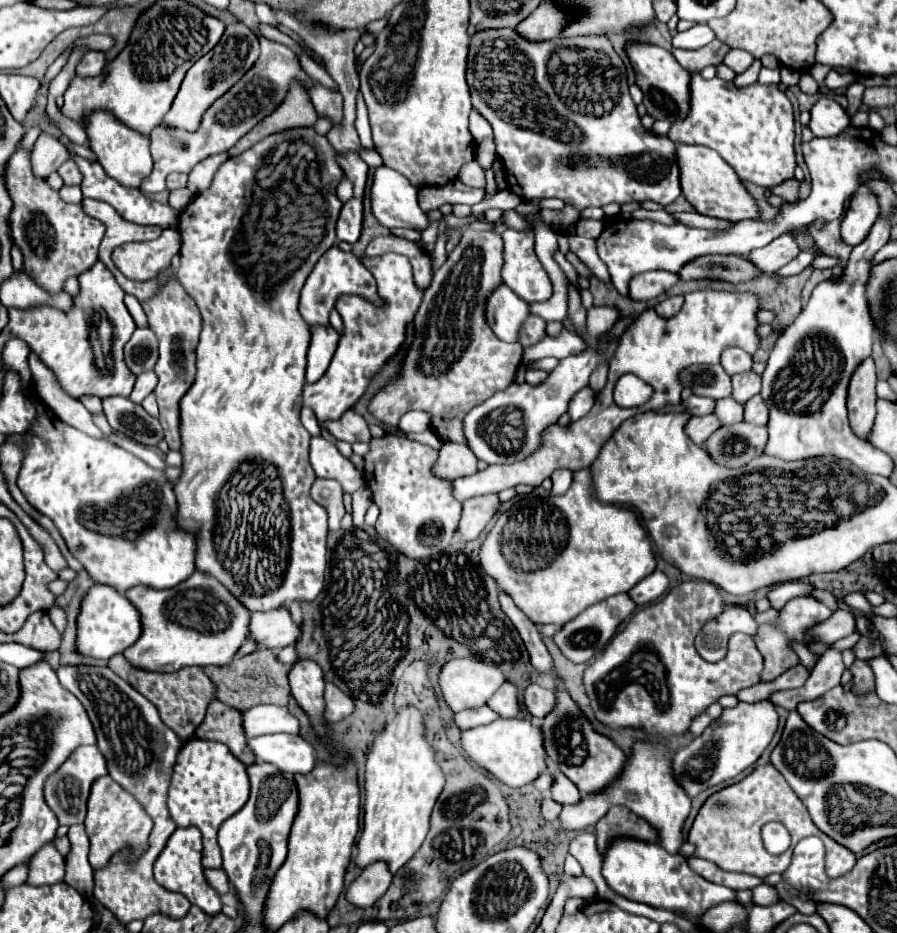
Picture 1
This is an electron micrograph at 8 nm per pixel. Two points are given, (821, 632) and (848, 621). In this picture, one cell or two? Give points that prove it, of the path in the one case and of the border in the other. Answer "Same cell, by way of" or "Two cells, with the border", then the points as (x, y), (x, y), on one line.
Same cell, by way of (834, 630)

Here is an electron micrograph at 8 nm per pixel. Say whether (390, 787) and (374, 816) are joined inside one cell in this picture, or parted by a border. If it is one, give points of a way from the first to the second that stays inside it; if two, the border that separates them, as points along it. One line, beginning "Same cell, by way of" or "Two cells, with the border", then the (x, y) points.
Same cell, by way of (380, 814)

